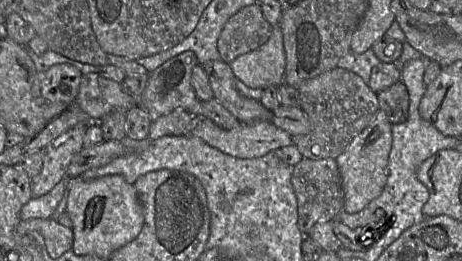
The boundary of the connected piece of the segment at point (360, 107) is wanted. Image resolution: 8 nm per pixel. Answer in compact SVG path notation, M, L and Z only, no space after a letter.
M339 67L304 81L298 90L300 108L309 118L311 131L292 136L292 144L306 159L336 159L373 120L378 112L377 94L357 74Z

